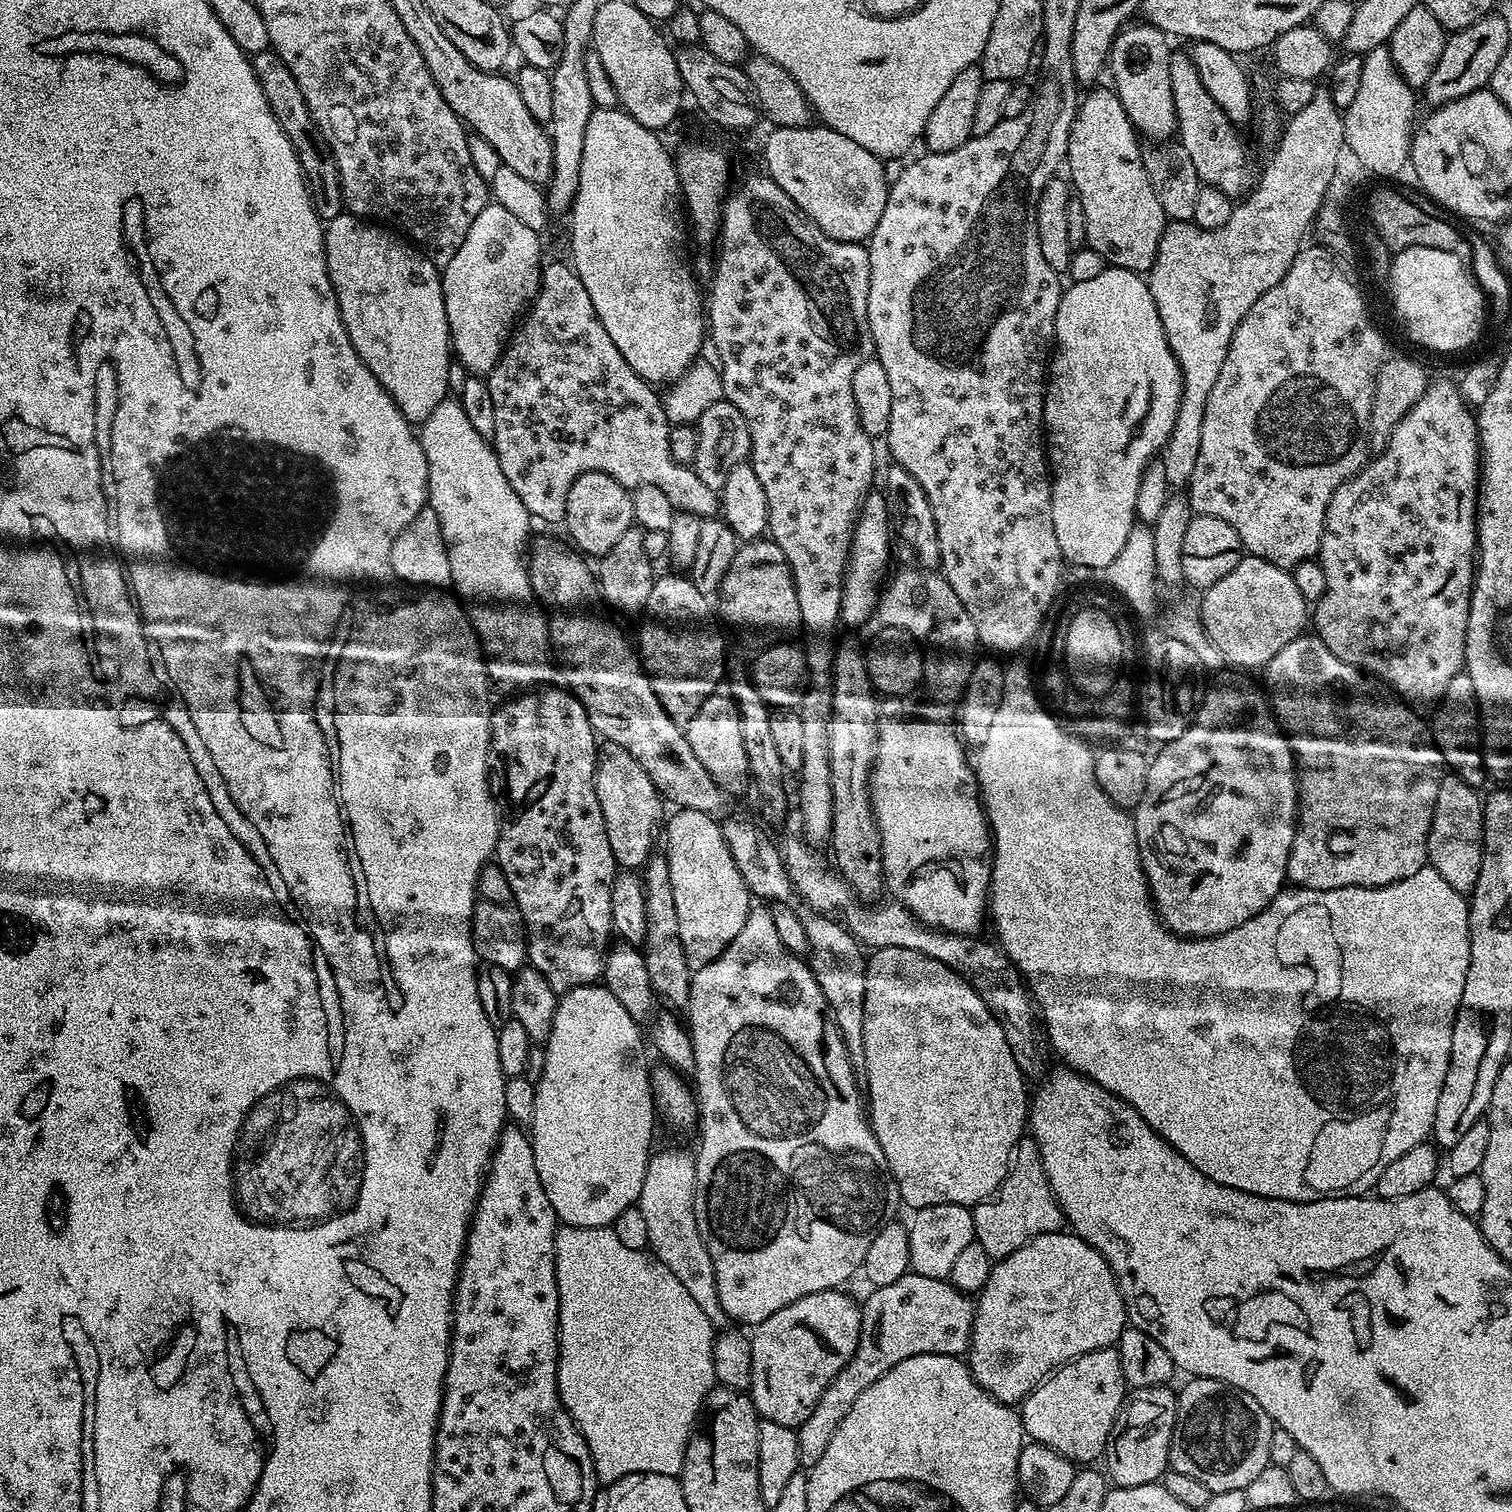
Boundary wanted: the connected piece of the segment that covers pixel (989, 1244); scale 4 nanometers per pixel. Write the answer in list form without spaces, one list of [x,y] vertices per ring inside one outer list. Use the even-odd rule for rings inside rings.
[[[1019,1140],[1010,1161],[1008,1177],[1004,1179],[994,1198],[972,1208],[972,1221],[976,1231],[975,1243],[980,1244],[994,1262],[1014,1254],[1014,1250],[1026,1246],[1042,1234],[1059,1232],[1065,1227],[1064,1211],[1060,1209],[1056,1195],[1052,1193],[1046,1170],[1042,1166],[1040,1148],[1035,1140]]]

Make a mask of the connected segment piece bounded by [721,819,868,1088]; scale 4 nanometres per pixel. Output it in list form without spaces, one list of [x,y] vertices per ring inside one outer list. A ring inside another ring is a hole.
[[[724,820],[721,823],[723,837],[730,847],[731,857],[734,858],[738,872],[742,874],[748,891],[755,899],[764,898],[767,903],[784,904],[798,914],[808,944],[808,965],[826,998],[832,1022],[842,1034],[843,1044],[846,1046],[848,1057],[851,1060],[852,1071],[856,1075],[857,1087],[868,1085],[868,1076],[865,1073],[865,1043],[862,1041],[863,1027],[865,1026],[865,992],[867,959],[860,942],[849,934],[847,927],[837,919],[826,915],[804,903],[790,882],[788,871],[780,856],[779,847],[768,842],[755,826],[744,820]]]

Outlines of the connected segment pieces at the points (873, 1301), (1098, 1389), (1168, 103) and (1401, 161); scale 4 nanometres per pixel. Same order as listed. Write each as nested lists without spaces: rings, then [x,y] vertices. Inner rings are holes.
[[[909,1271],[907,1276],[898,1278],[898,1282],[890,1282],[881,1288],[873,1287],[871,1291],[872,1293],[862,1300],[858,1350],[850,1358],[850,1362],[846,1362],[844,1369],[832,1379],[830,1386],[826,1386],[818,1406],[810,1410],[810,1418],[806,1418],[806,1422],[802,1422],[796,1429],[801,1469],[810,1470],[819,1462],[822,1454],[826,1454],[826,1446],[830,1446],[830,1438],[834,1438],[834,1430],[842,1426],[842,1418],[850,1414],[850,1406],[858,1402],[858,1394],[862,1394],[866,1386],[874,1386],[874,1382],[878,1382],[882,1374],[898,1366],[898,1362],[906,1362],[906,1358],[914,1358],[918,1354],[963,1357],[968,1351],[968,1345],[972,1342],[972,1327],[976,1317],[975,1303],[973,1297],[963,1296],[952,1282],[926,1278],[922,1274]]]
[[[1115,1347],[1099,1348],[1090,1354],[1082,1354],[1069,1364],[1057,1368],[1047,1380],[1034,1389],[1019,1405],[1020,1421],[1024,1424],[1024,1434],[1029,1441],[1045,1444],[1062,1454],[1067,1460],[1088,1466],[1091,1460],[1105,1455],[1110,1430],[1114,1426],[1114,1418],[1120,1413],[1124,1404],[1126,1385],[1122,1374],[1122,1362],[1119,1351]]]
[[[1132,22],[1117,34],[1110,53],[1110,72],[1122,110],[1137,133],[1153,136],[1156,142],[1168,142],[1177,135],[1174,90],[1170,86],[1170,62],[1174,53],[1168,48],[1170,37],[1162,30],[1143,22]]]
[[[1387,45],[1363,55],[1361,83],[1350,106],[1344,110],[1344,142],[1371,175],[1394,176],[1407,167],[1411,153],[1416,110],[1415,91],[1393,66]]]

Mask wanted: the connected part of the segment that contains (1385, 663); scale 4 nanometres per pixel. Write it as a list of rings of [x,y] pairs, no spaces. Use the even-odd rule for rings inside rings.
[[[1433,379],[1422,398],[1418,398],[1418,402],[1414,402],[1414,406],[1398,422],[1398,426],[1394,426],[1386,450],[1372,456],[1357,476],[1342,482],[1342,486],[1338,486],[1330,498],[1330,506],[1326,506],[1326,522],[1318,553],[1318,561],[1326,576],[1326,590],[1324,596],[1314,604],[1310,616],[1311,623],[1316,623],[1315,635],[1328,647],[1330,654],[1342,658],[1342,662],[1353,664],[1377,681],[1385,685],[1388,683],[1401,701],[1417,709],[1443,700],[1446,686],[1450,686],[1456,674],[1464,671],[1466,622],[1470,618],[1472,583],[1476,577],[1476,517],[1482,475],[1480,427],[1476,424],[1476,418],[1477,413],[1464,401],[1459,387],[1453,381],[1451,384],[1448,380]]]

